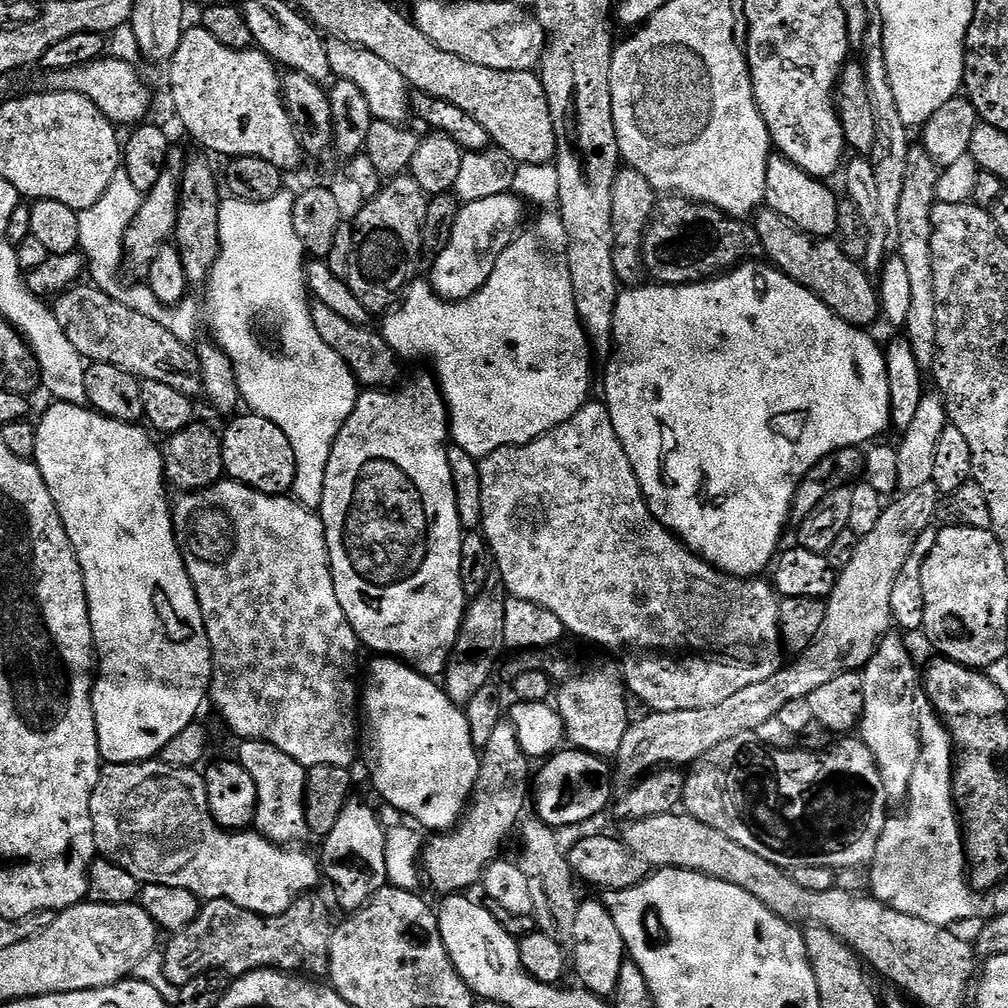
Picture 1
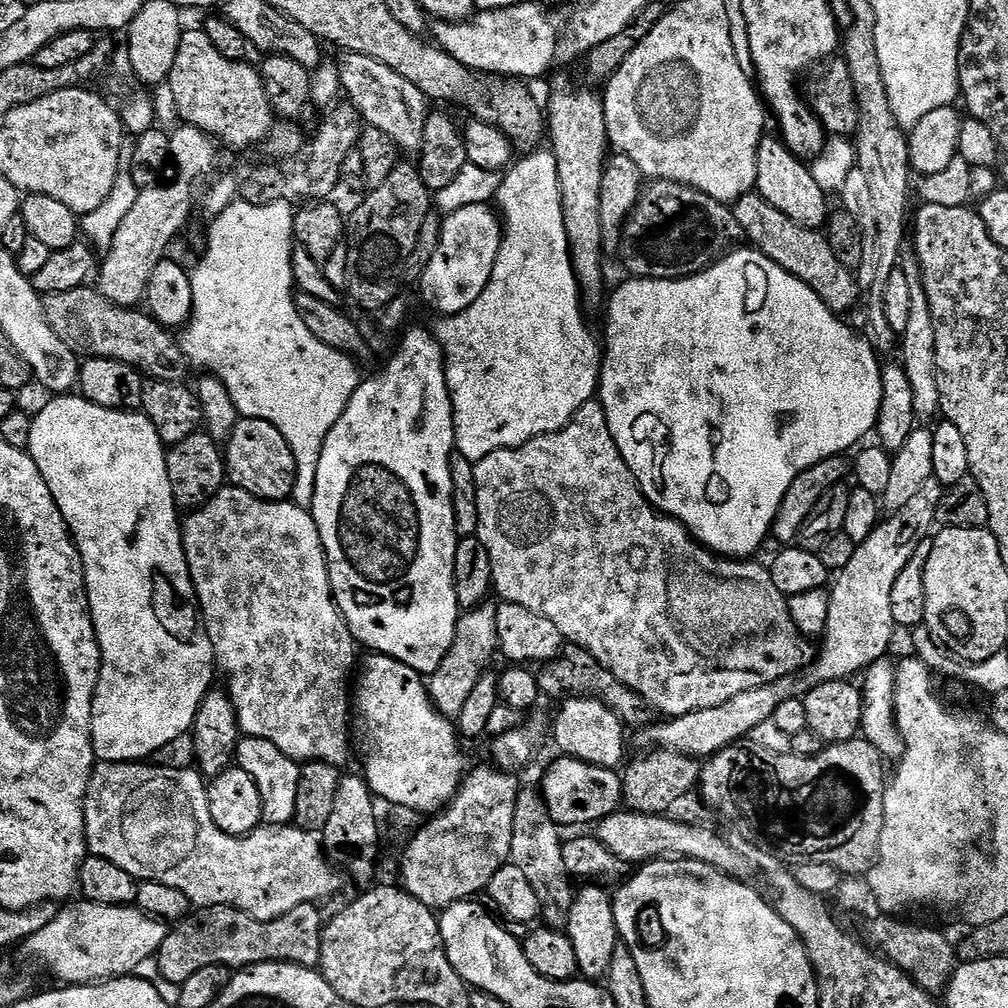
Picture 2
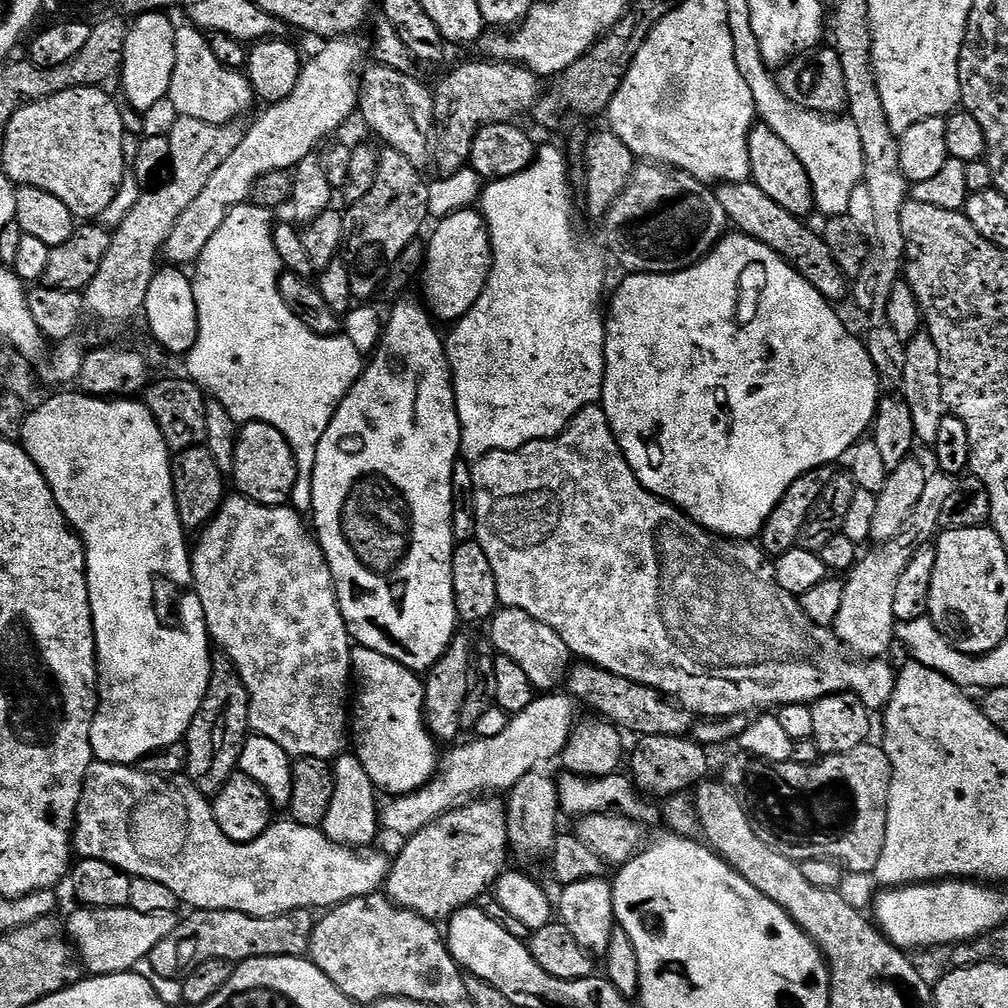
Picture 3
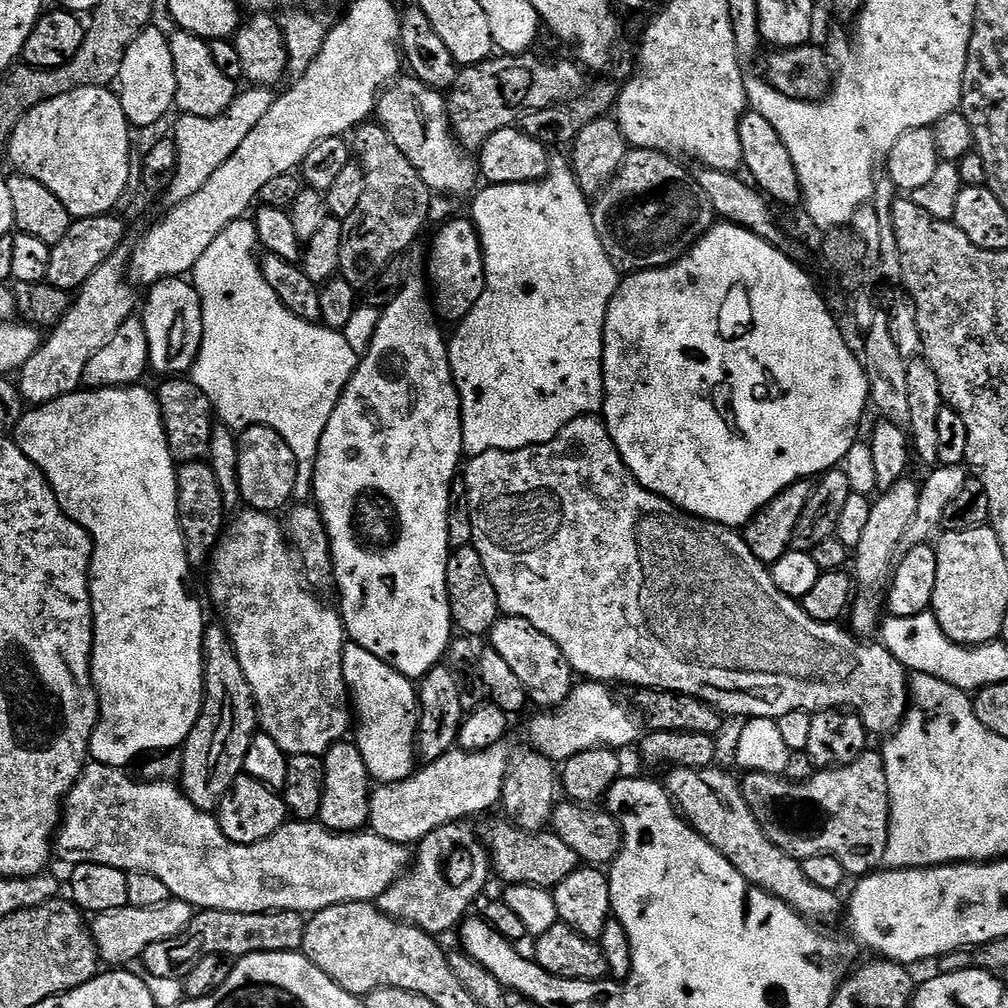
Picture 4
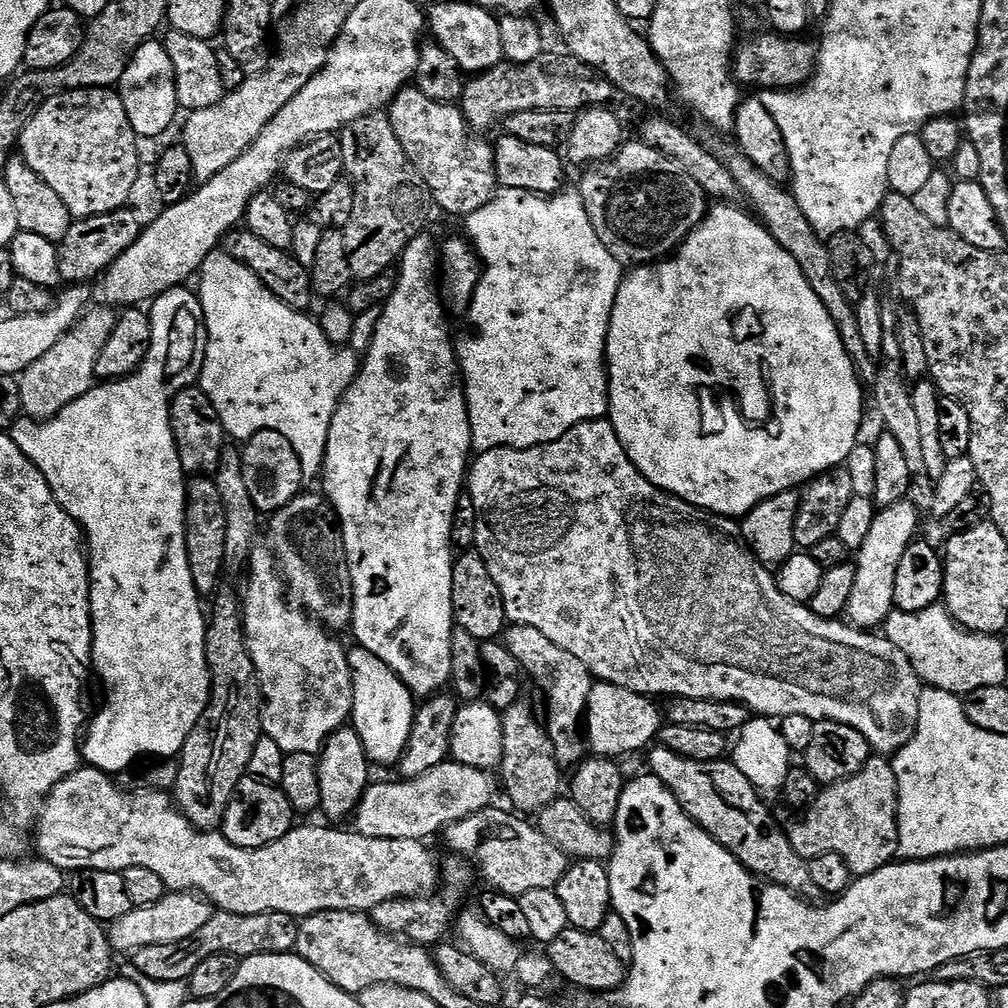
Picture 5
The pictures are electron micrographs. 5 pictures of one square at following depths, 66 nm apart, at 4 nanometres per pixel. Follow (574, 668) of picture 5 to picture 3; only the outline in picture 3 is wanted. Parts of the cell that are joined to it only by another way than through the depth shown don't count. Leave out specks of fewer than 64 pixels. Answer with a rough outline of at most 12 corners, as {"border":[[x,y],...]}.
{"border":[[501,607],[492,644],[541,693],[565,683],[574,657],[546,622]]}

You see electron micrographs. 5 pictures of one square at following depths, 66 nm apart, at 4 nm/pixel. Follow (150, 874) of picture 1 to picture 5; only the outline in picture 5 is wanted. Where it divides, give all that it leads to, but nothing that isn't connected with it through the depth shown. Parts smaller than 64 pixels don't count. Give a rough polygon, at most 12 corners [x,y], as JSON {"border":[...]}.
{"border":[[81,766],[34,848],[142,866],[239,916],[371,913],[436,888],[419,840],[292,829],[239,848],[168,792]]}

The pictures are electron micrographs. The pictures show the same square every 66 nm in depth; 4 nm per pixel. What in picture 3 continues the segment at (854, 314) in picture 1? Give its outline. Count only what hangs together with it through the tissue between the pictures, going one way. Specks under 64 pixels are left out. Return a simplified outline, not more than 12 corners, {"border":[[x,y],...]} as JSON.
{"border":[[751,182],[716,201],[737,233],[778,253],[818,294],[848,292],[823,235]]}

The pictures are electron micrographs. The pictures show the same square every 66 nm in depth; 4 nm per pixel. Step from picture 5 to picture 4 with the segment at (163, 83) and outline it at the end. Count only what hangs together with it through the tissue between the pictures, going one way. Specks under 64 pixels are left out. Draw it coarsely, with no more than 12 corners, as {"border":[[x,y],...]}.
{"border":[[170,36],[130,42],[118,81],[129,125],[152,128],[176,103]]}

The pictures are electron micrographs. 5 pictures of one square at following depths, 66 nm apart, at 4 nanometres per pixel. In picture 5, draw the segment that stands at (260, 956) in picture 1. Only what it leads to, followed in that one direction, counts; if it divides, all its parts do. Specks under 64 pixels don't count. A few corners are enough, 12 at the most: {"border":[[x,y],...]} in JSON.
{"border":[[213,911],[189,940],[142,946],[154,982],[187,981],[202,958],[291,953],[297,917]]}

